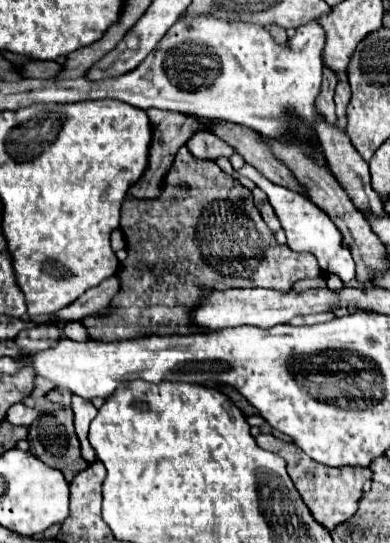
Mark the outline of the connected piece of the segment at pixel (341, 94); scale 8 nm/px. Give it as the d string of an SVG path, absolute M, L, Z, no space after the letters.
M346 79L338 81L334 101L336 101L338 125L340 125L340 127L344 127L344 125L346 125L346 107L348 107L348 103L350 103L350 85L348 85L348 81L346 81Z

